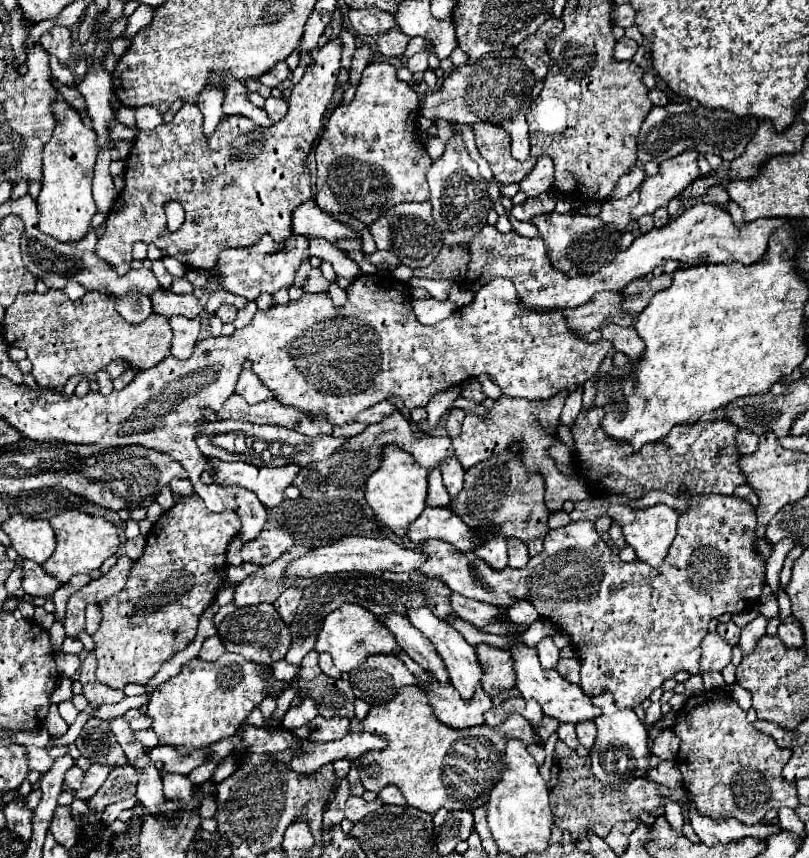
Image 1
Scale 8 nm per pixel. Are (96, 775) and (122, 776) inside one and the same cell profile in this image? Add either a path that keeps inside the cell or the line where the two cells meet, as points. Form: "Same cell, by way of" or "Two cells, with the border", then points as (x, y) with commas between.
Two cells, with the border (90, 800), (98, 792), (98, 789), (102, 787), (104, 781), (106, 781), (106, 779), (108, 778), (108, 775), (110, 775), (110, 773), (117, 766)

